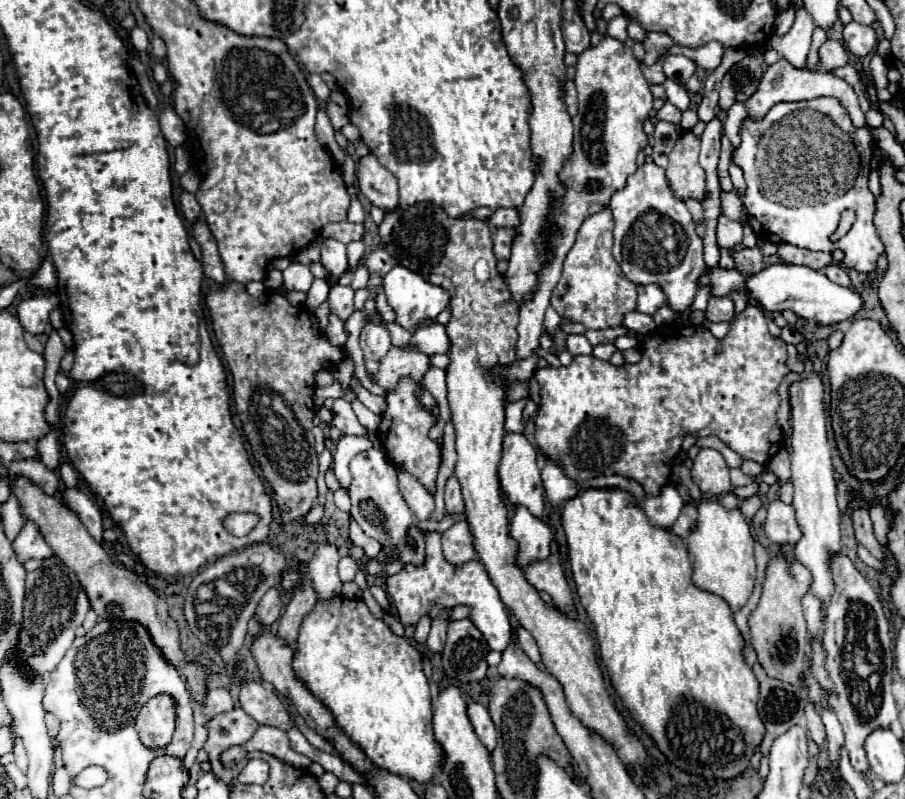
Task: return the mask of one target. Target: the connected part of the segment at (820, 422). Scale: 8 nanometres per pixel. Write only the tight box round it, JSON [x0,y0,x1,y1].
[789,371,841,603]

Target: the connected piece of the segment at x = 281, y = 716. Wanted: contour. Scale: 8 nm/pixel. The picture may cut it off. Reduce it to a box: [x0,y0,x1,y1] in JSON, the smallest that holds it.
[239,683,291,731]

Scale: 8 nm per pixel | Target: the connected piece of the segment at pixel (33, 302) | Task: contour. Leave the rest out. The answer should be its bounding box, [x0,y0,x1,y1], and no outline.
[17,295,59,335]

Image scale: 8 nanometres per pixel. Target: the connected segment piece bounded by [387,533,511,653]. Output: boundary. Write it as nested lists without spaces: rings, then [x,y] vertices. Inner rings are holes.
[[[429,533],[427,535],[427,557],[425,567],[417,569],[413,565],[405,565],[401,573],[387,577],[387,595],[397,609],[397,615],[401,623],[417,625],[421,615],[435,617],[443,607],[457,607],[457,605],[469,605],[471,607],[471,619],[477,625],[477,629],[483,633],[485,641],[489,643],[489,649],[503,653],[511,641],[511,625],[505,613],[505,605],[499,599],[499,593],[495,585],[491,583],[485,567],[479,561],[469,561],[461,567],[455,567],[445,561],[441,551],[441,535]]]

